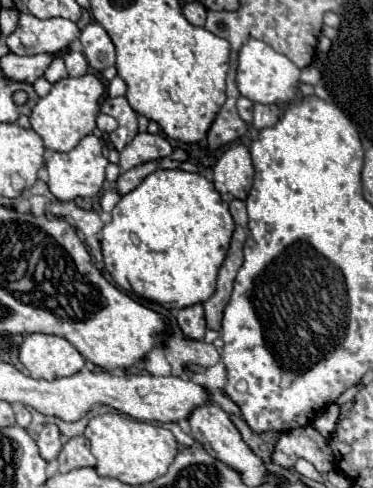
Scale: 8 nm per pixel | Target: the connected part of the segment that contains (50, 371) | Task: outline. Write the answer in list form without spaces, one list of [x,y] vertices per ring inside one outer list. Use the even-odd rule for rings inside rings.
[[[27,335],[19,359],[35,379],[55,379],[79,373],[85,367],[83,355],[63,337],[57,335]]]

